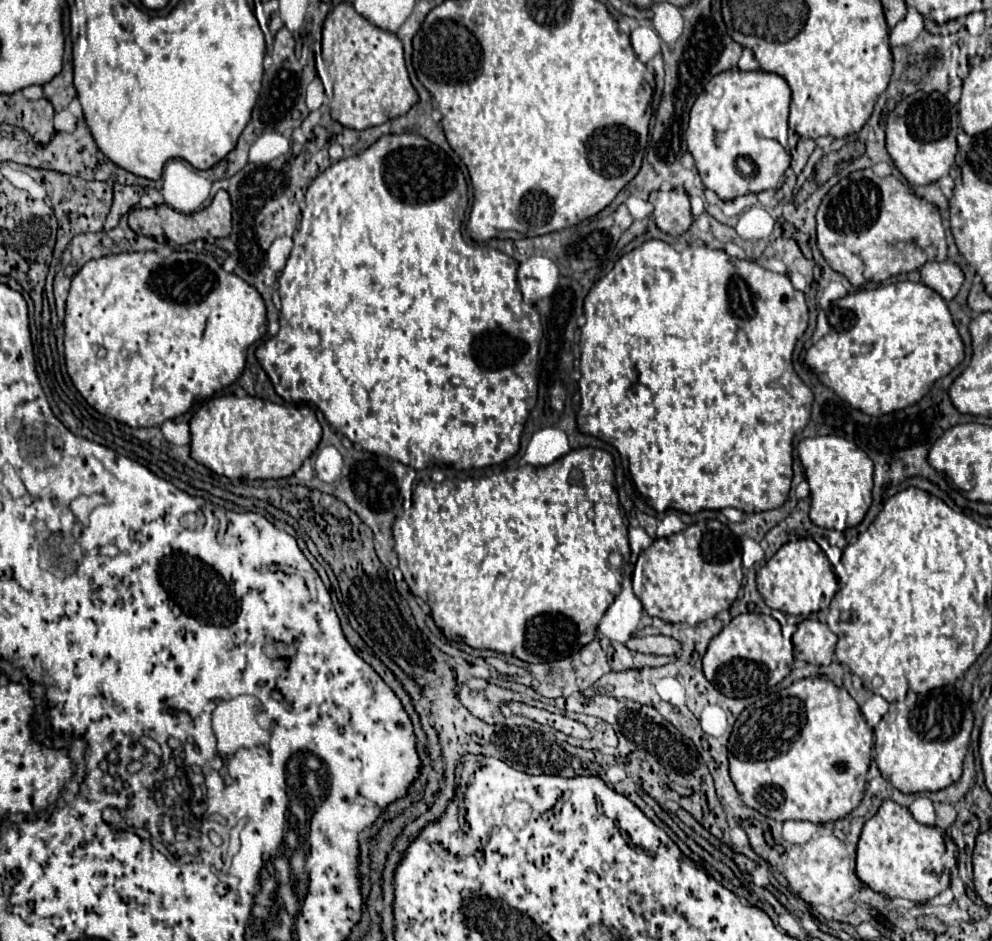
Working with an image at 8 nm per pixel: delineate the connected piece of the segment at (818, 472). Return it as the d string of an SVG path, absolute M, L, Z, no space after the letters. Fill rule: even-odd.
M840 436L804 438L798 444L798 454L810 484L810 518L816 526L830 530L846 530L858 526L872 502L874 464L864 450Z

